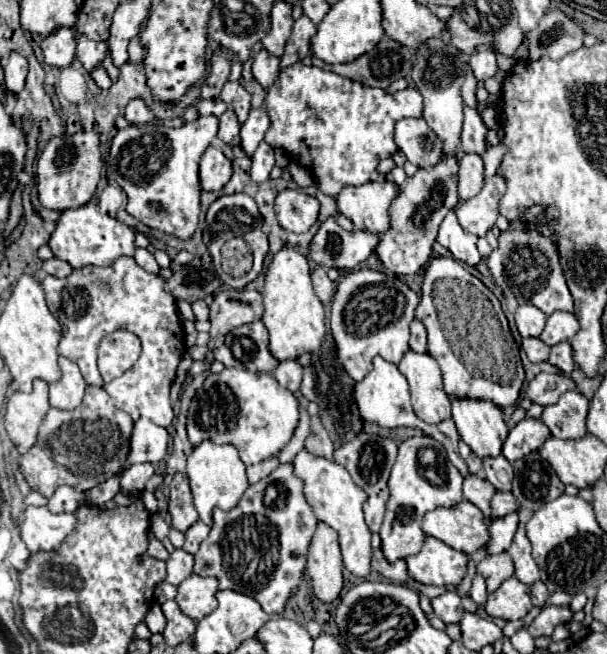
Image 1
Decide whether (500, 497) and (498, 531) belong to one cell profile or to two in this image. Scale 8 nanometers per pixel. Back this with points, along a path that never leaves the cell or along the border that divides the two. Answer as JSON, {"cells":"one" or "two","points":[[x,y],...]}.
{"cells":"two","points":[[493,520],[505,517],[507,516],[507,514],[512,514],[513,512],[518,513]]}

